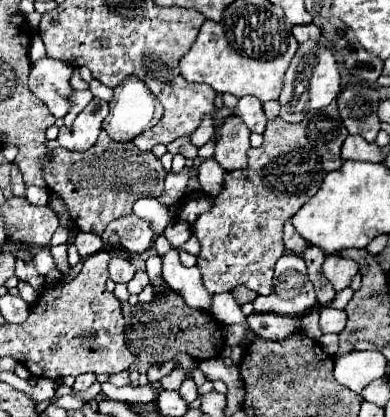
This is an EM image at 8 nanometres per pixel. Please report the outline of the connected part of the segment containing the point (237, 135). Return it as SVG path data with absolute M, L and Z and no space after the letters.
M225 118L223 128L217 134L217 148L215 160L227 170L245 170L247 168L247 150L249 144L249 130L239 118Z

